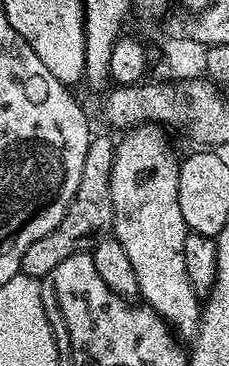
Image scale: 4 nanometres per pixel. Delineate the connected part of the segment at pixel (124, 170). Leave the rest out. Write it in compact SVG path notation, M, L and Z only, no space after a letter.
M140 123L118 140L111 174L115 222L113 237L124 247L125 254L133 265L133 273L137 273L139 295L147 302L144 304L157 312L180 340L191 341L199 331L201 299L195 294L189 281L189 273L185 273L185 237L189 232L185 217L181 217L181 201L177 201L180 160L177 155L175 159L174 153L171 152L171 143L162 130L166 131L154 123Z

